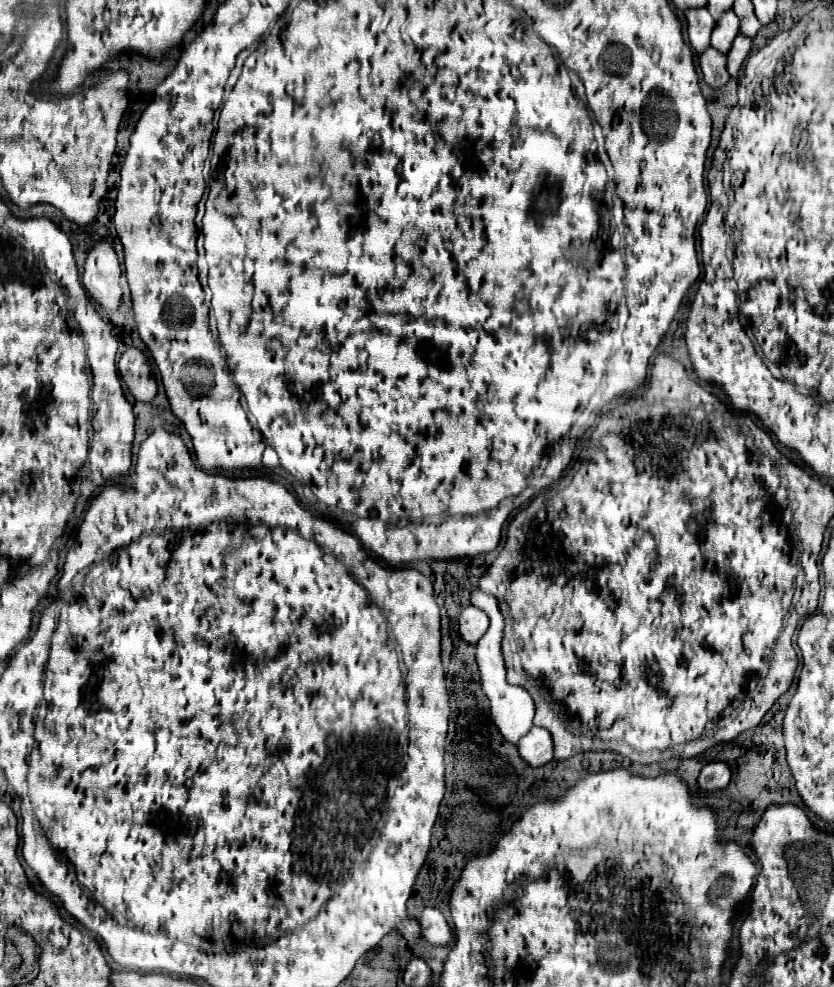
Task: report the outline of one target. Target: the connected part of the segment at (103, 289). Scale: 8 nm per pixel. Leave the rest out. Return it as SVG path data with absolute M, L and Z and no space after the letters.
M99 243L89 251L85 273L83 273L83 285L89 291L89 295L95 299L97 305L101 305L105 311L119 311L121 309L121 287L119 287L119 261L117 253L109 243Z

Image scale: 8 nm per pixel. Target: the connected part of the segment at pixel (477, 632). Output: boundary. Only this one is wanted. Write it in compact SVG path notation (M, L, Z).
M467 607L461 611L459 615L459 635L469 641L469 643L477 643L481 639L481 635L485 635L489 627L489 617L477 609L477 607Z

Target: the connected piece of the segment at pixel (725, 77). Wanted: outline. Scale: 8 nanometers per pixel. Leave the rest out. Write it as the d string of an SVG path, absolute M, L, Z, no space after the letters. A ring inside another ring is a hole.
M709 47L705 53L701 53L701 71L703 71L703 77L705 77L705 83L713 89L719 89L723 85L727 85L727 81L731 79L729 71L727 71L727 57Z

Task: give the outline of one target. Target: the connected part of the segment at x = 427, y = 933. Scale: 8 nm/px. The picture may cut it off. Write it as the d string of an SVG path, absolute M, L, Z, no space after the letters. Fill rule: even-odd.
M425 909L417 921L421 923L423 939L427 939L433 945L449 945L453 941L453 929L445 921L443 913L439 909Z

